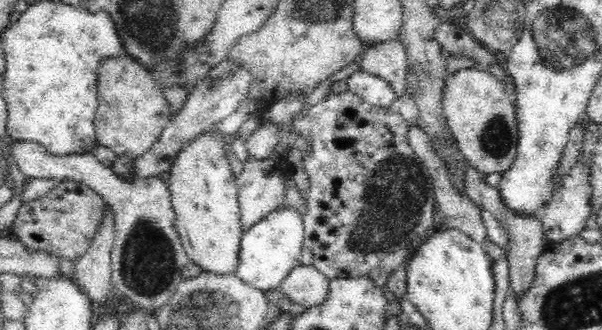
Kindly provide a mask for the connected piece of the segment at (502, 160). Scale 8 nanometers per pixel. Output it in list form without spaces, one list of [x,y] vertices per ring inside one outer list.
[[[460,70],[449,76],[443,107],[448,128],[459,141],[461,152],[467,157],[471,168],[486,175],[503,174],[511,166],[517,154],[518,130],[514,101],[505,92],[502,81],[489,70]]]

